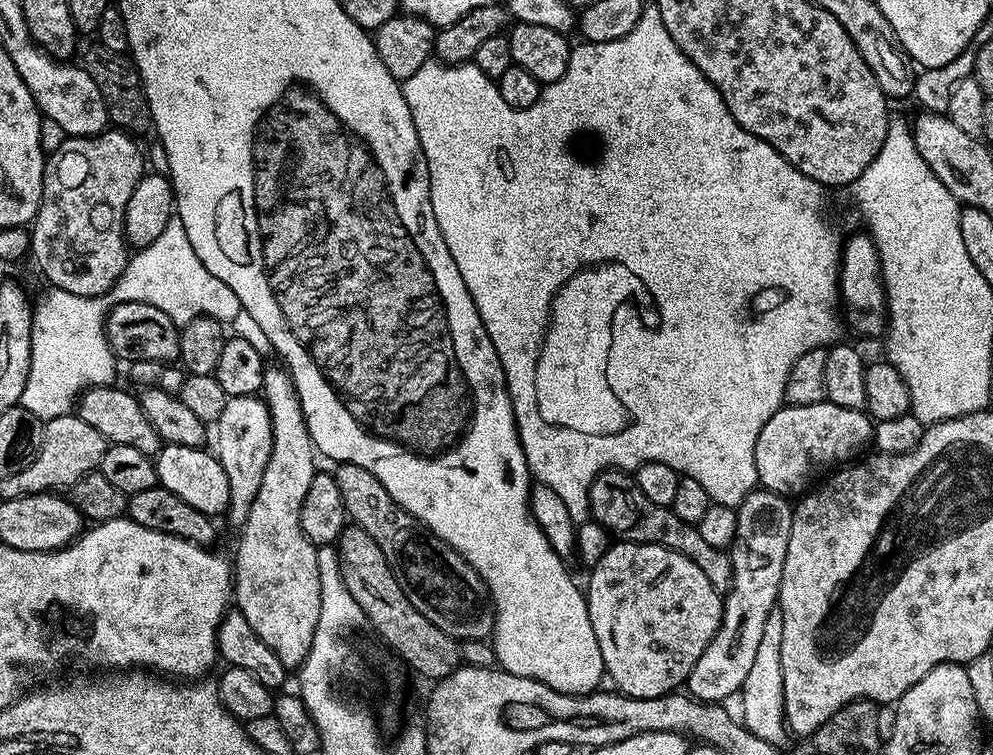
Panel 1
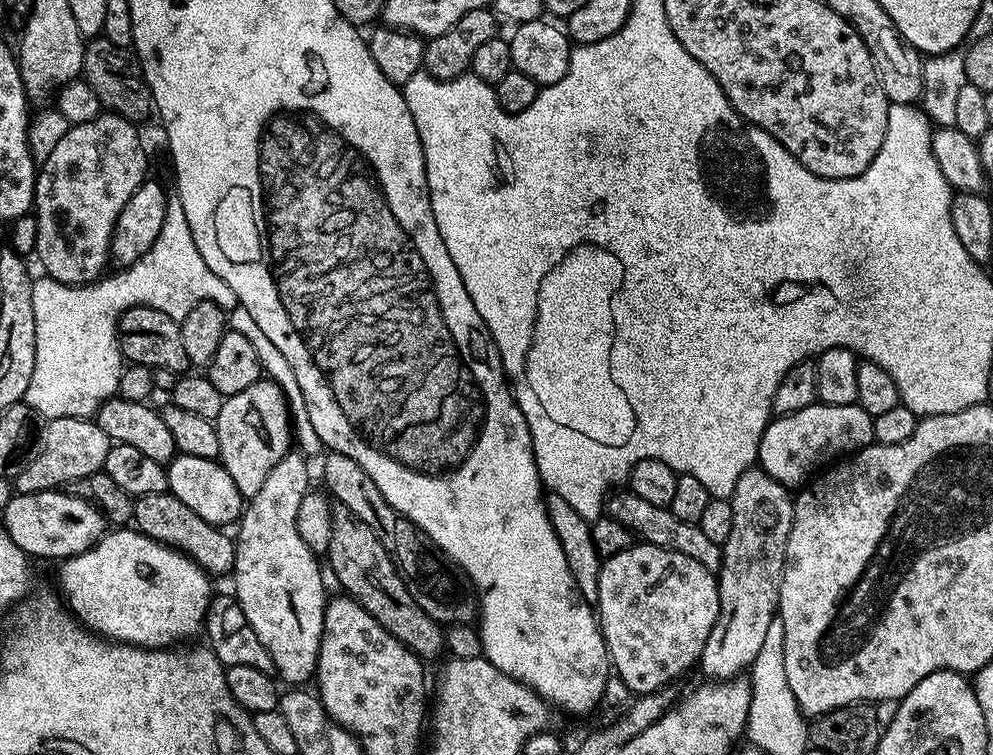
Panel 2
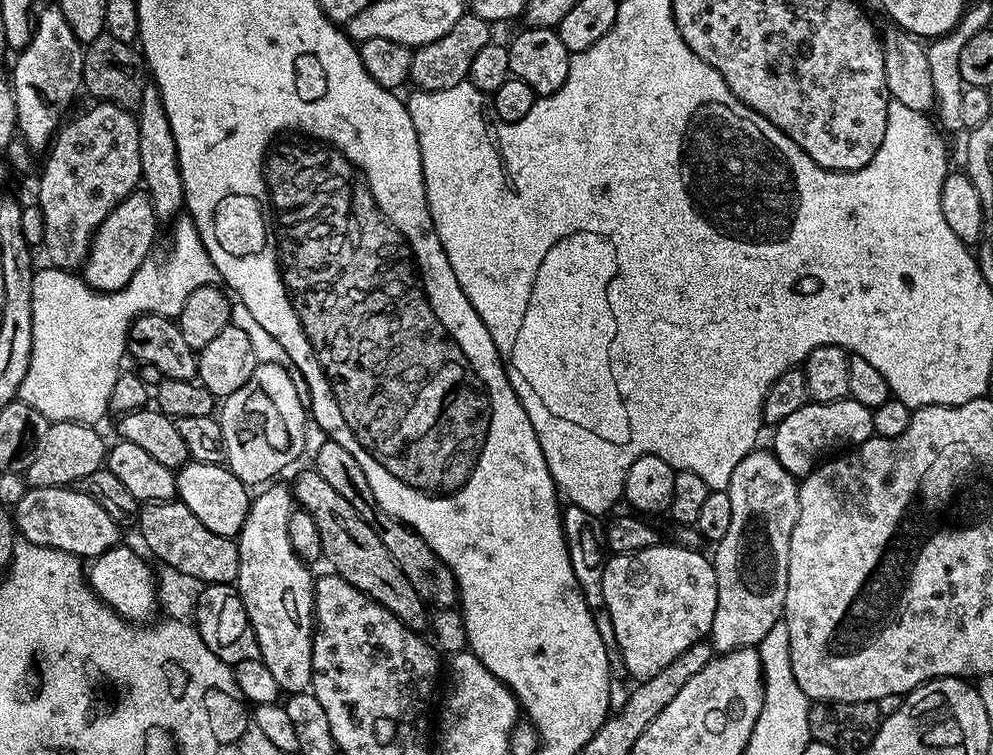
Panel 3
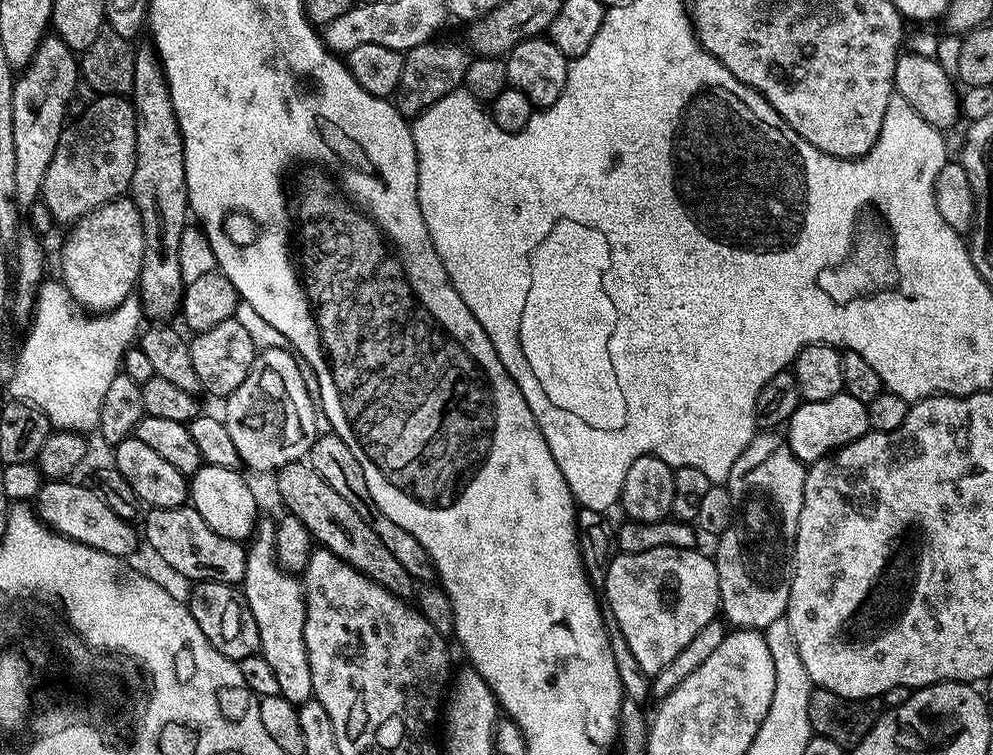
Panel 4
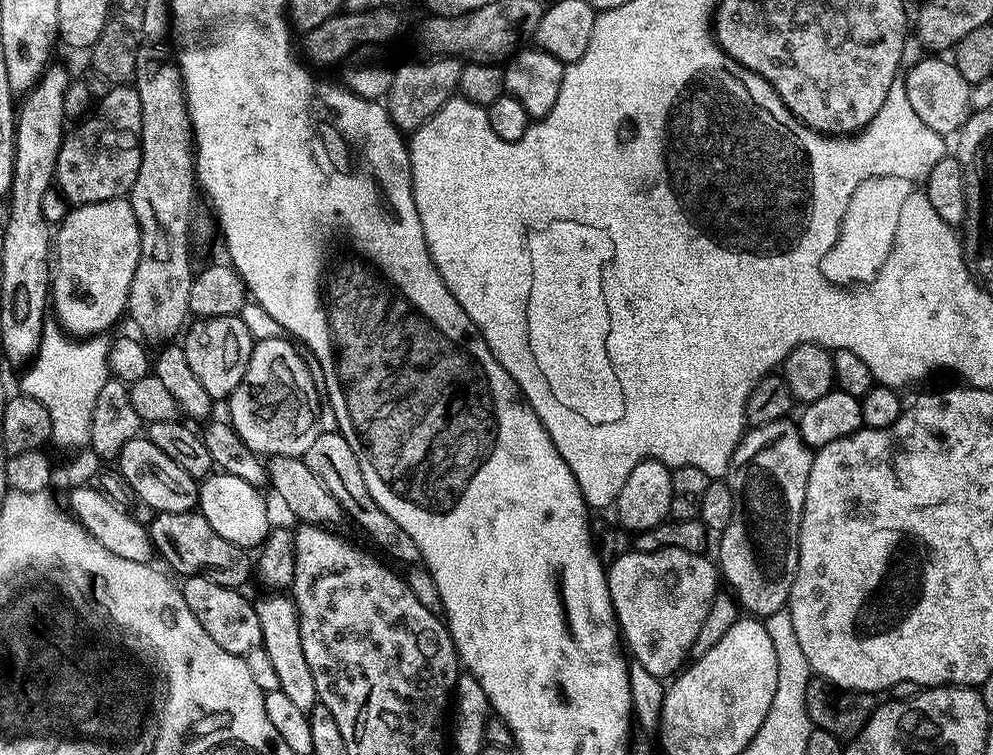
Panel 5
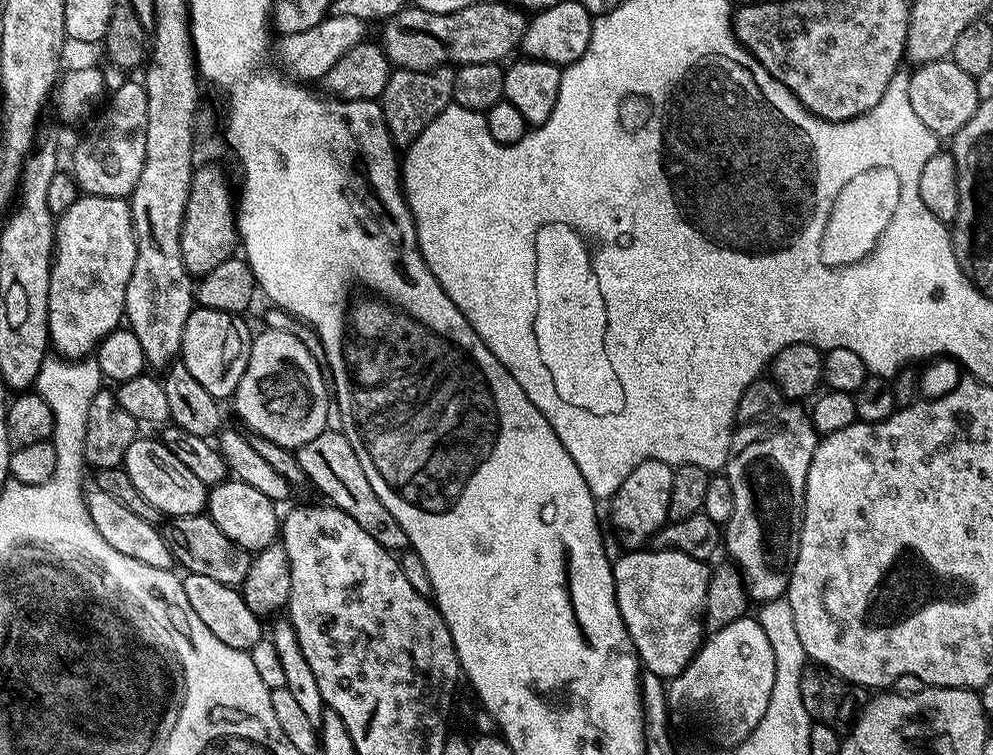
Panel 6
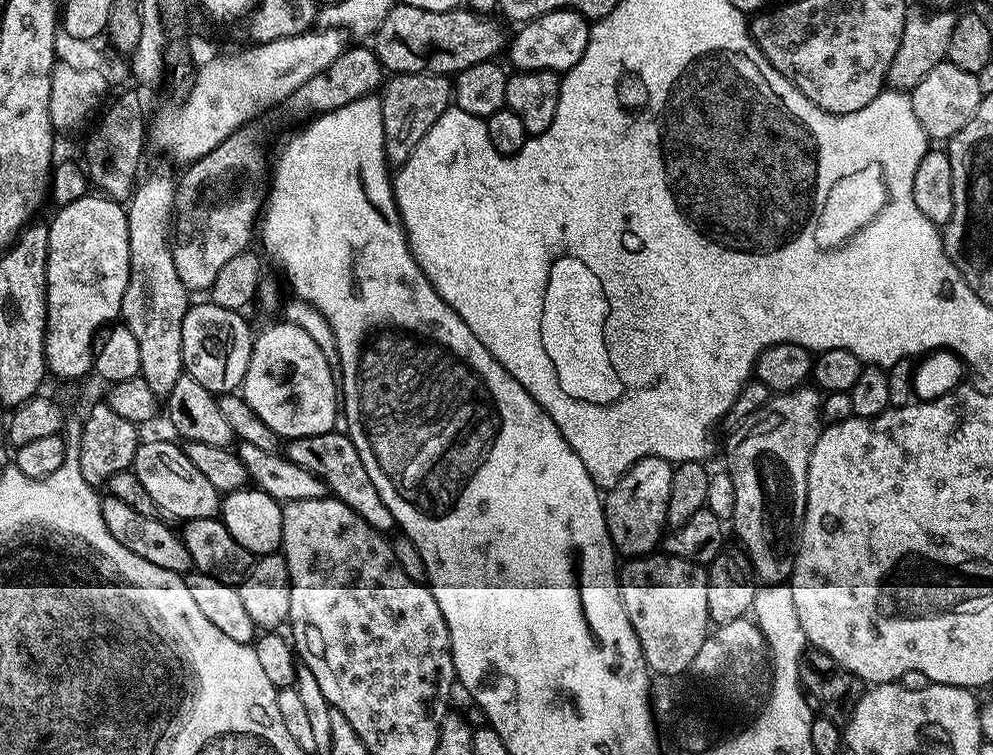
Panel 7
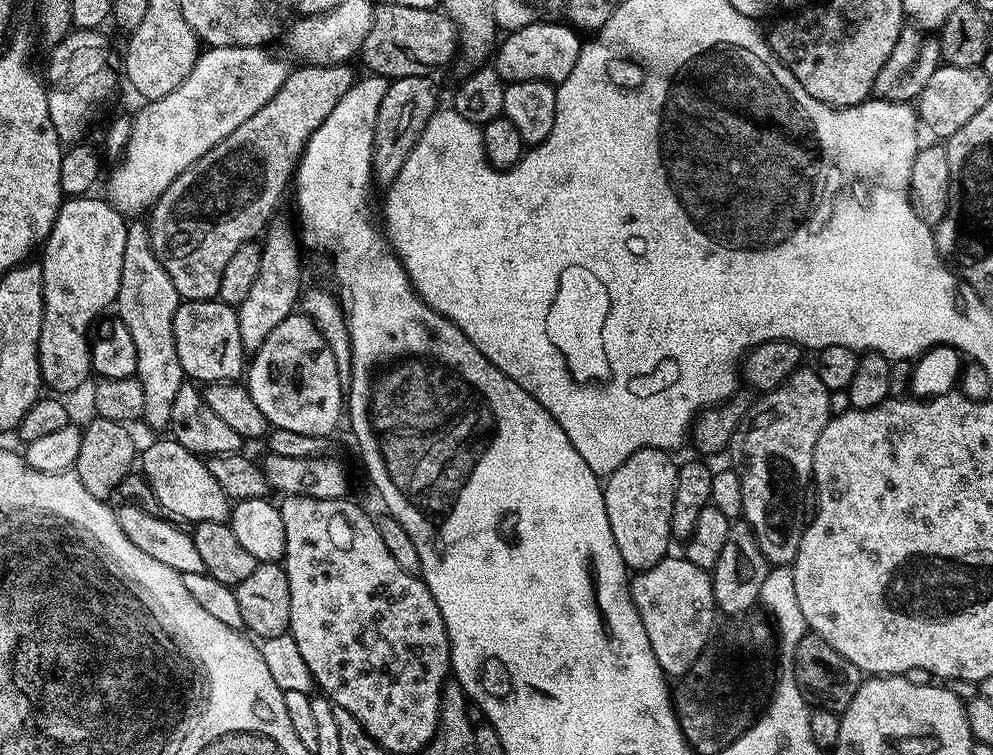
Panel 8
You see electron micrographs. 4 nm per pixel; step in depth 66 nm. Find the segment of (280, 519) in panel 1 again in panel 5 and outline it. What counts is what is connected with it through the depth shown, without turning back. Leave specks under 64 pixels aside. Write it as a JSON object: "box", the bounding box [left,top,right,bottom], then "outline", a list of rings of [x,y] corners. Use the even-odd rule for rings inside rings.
{"box":[255,594,318,710],"outline":[[[268,594],[255,601],[258,622],[264,635],[263,648],[270,654],[270,662],[274,665],[274,674],[278,674],[279,691],[294,702],[294,706],[305,710],[317,703],[318,697],[314,686],[314,674],[310,674],[310,666],[306,666],[306,654],[302,654],[302,638],[300,637],[300,616],[296,612],[296,602],[288,594]]]}

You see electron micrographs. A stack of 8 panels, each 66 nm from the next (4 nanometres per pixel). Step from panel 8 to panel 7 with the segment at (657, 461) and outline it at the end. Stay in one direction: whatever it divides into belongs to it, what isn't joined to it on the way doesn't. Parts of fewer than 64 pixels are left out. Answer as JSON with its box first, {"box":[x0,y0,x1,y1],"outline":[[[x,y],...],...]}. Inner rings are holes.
{"box":[603,456,672,558],"outline":[[[647,456],[639,460],[615,486],[607,489],[603,497],[604,517],[612,547],[621,557],[644,558],[657,551],[655,548],[661,543],[668,523],[666,506],[670,502],[672,470],[669,461]]]}

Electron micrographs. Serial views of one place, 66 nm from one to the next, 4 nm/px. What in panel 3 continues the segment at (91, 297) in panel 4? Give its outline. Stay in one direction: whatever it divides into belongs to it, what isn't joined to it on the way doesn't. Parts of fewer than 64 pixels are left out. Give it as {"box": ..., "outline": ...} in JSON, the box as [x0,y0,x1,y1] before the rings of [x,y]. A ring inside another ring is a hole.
{"box":[82,191,158,292],"outline":[[[143,191],[130,193],[114,210],[110,210],[98,230],[92,236],[92,244],[88,248],[88,258],[82,265],[82,278],[89,286],[98,292],[117,292],[142,266],[142,262],[149,259],[152,243],[156,240],[158,221],[152,202]]]}

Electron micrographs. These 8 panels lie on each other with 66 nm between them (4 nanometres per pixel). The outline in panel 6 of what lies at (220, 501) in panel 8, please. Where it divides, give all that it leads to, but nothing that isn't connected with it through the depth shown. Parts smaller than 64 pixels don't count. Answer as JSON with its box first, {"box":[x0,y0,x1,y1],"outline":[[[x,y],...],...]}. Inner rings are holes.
{"box":[123,438,209,517],"outline":[[[137,438],[126,450],[124,455],[123,470],[130,474],[130,482],[142,493],[142,498],[150,502],[165,517],[198,516],[208,507],[209,485],[204,484],[179,459],[164,445],[163,439],[143,440]]]}

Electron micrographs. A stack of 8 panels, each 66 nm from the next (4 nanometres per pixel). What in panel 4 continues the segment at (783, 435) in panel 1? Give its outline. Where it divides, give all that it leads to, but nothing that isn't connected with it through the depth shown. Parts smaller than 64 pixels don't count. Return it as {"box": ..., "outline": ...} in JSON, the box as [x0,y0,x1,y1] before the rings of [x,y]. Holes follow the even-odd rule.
{"box":[786,391,869,462],"outline":[[[842,391],[834,394],[834,398],[826,398],[822,402],[802,402],[786,421],[787,428],[788,449],[801,462],[815,462],[869,432],[868,406],[850,393]]]}

